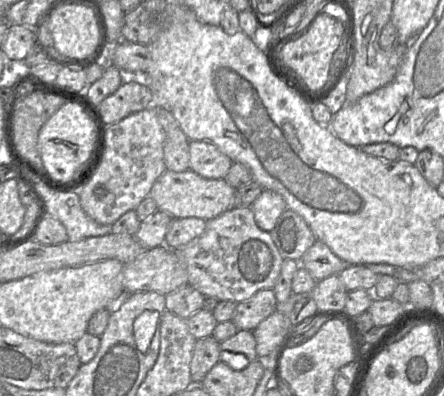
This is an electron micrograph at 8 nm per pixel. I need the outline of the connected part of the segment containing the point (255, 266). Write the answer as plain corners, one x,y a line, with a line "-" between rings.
236,206
223,214
206,221
202,235
193,239
183,248
175,248
185,262
188,284
206,297
239,303
253,296
261,289
273,289
280,274
283,257
279,253
270,232
258,227
254,213
249,206

